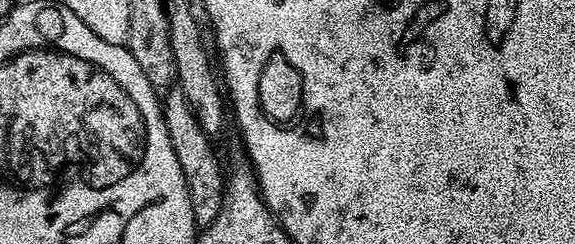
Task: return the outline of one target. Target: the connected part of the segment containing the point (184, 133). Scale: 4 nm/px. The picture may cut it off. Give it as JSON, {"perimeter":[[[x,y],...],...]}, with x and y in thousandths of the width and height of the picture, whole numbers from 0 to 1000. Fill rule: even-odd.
{"perimeter":[[[297,369],[289,381],[283,426],[287,516],[294,533],[294,582],[301,582],[301,615],[308,631],[308,664],[315,664],[315,713],[322,713],[322,746],[329,779],[329,828],[336,844],[336,893],[341,922],[358,926],[377,893],[388,840],[391,783],[391,701],[381,676],[381,639],[374,627],[369,561],[350,533],[336,451],[318,373]]]}

